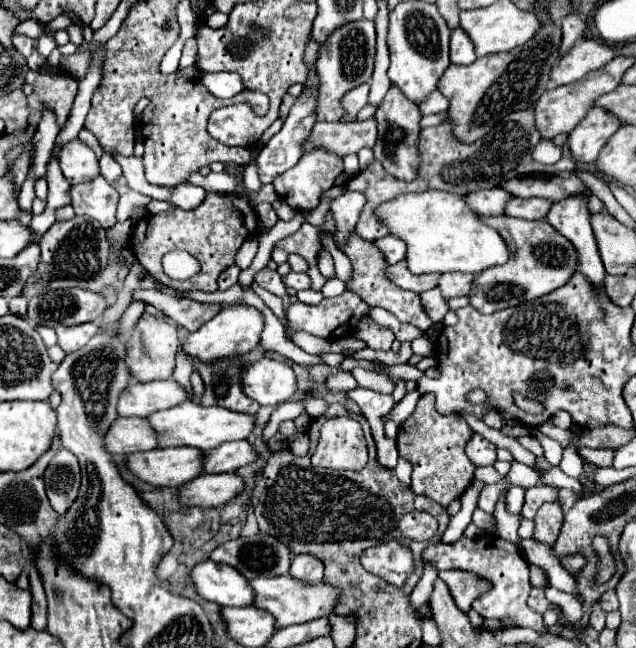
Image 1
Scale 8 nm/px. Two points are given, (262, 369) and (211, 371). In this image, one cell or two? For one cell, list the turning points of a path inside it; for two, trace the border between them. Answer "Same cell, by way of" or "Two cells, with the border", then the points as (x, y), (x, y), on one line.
Two cells, with the border (250, 362), (250, 364), (246, 365), (245, 371), (243, 372), (243, 392), (246, 393), (246, 395), (249, 396), (249, 398), (256, 400), (262, 407)

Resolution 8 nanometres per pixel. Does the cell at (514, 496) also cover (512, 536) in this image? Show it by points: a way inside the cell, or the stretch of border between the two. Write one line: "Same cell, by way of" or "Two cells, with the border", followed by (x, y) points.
Two cells, with the border (505, 494), (507, 508), (512, 513), (521, 513)

